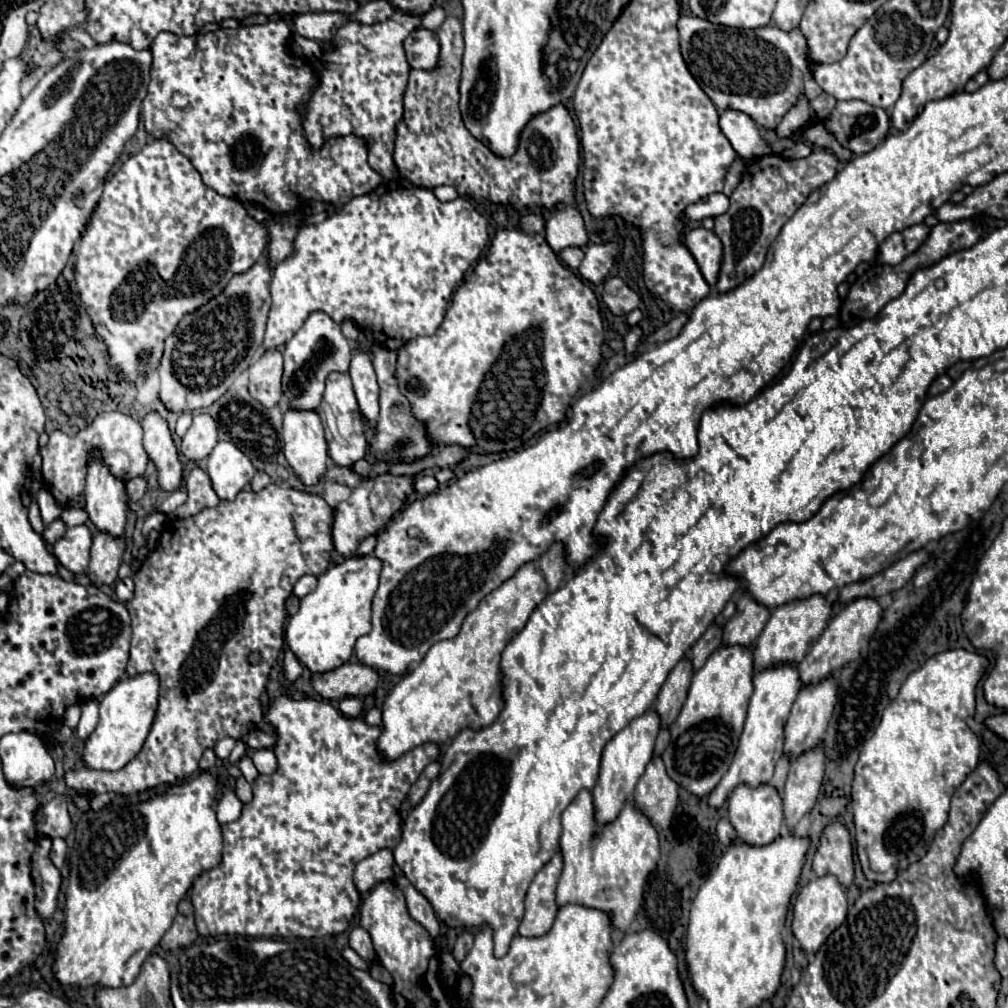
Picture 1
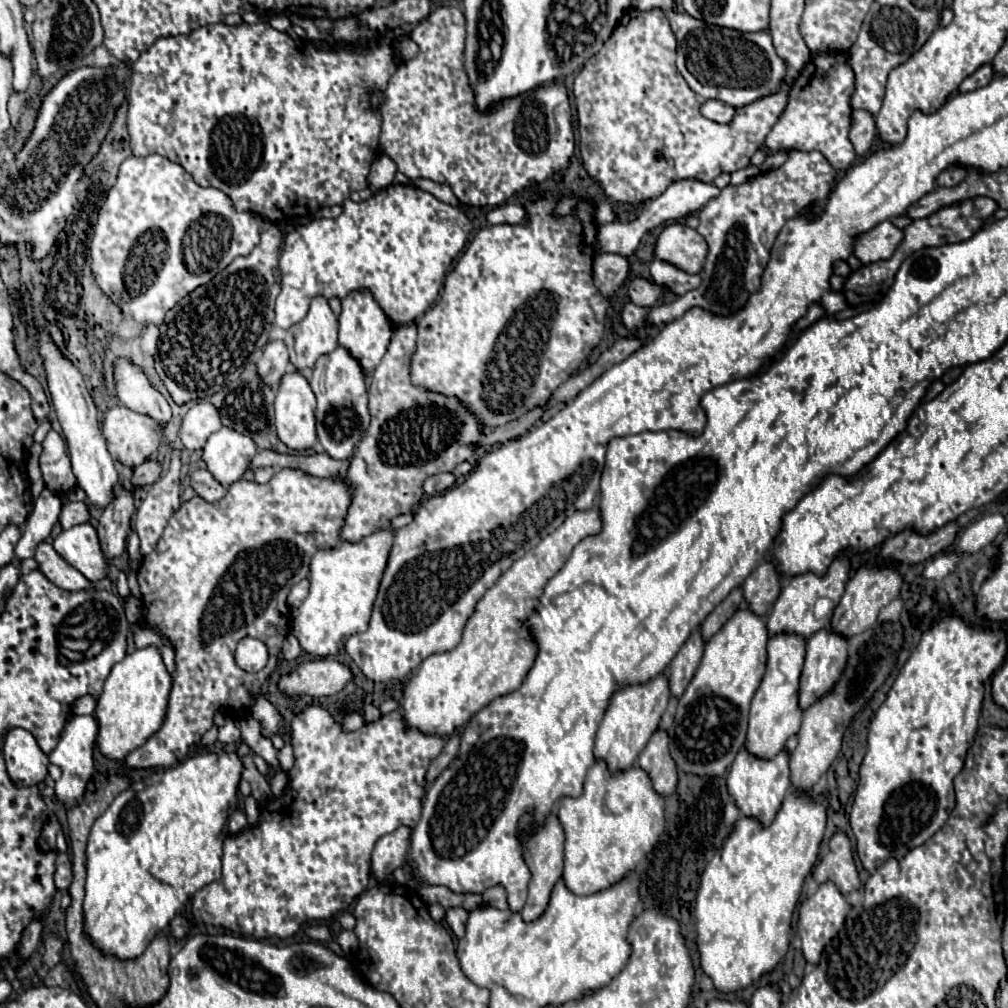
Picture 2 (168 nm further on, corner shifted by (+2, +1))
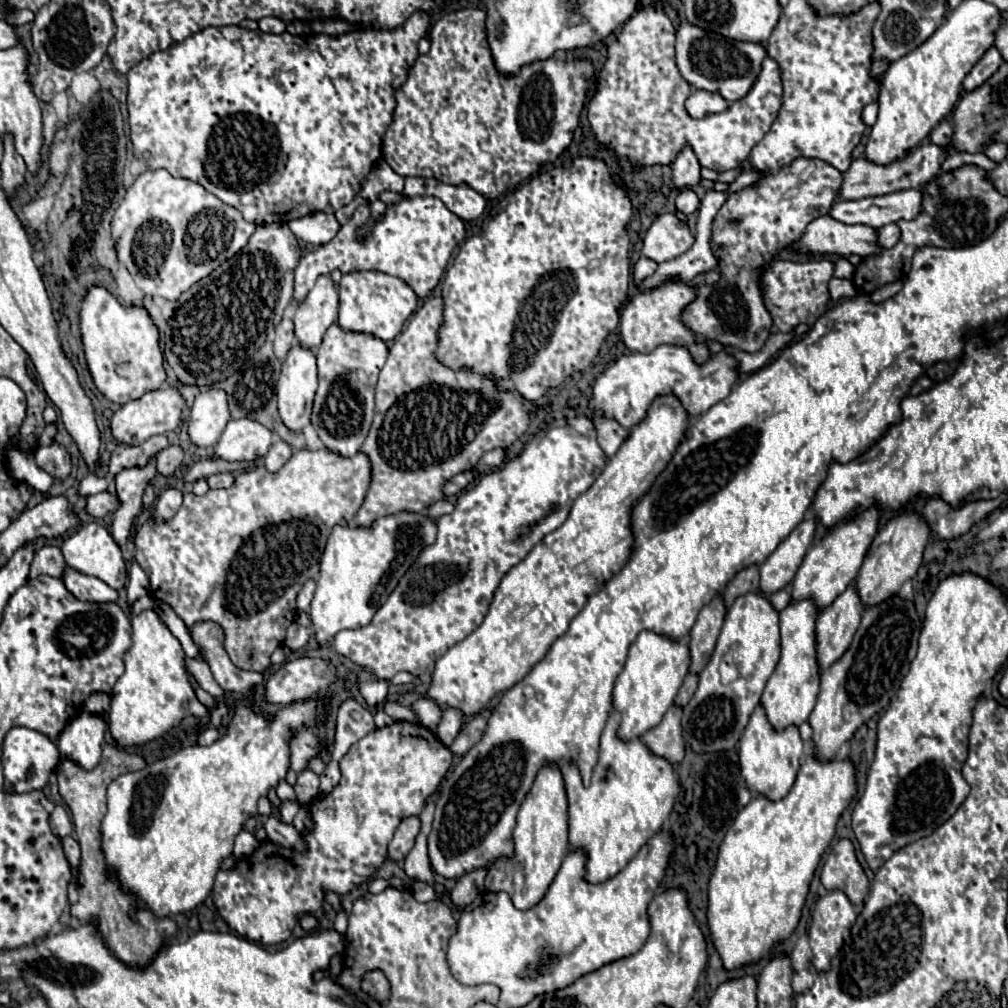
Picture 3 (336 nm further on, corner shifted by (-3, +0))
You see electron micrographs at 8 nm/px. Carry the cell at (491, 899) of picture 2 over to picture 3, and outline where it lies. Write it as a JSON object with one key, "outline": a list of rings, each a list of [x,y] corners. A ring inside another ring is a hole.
{"outline":[[[545,764],[527,792],[513,828],[513,856],[501,856],[489,868],[485,888],[489,892],[509,892],[515,908],[527,910],[535,906],[551,886],[563,858],[569,852],[567,842],[567,796],[557,764]]]}

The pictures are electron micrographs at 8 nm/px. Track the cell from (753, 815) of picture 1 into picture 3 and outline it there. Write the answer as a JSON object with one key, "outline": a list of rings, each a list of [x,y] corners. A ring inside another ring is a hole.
{"outline":[[[761,704],[755,706],[749,724],[741,736],[739,742],[739,762],[741,762],[741,776],[747,782],[751,792],[757,794],[765,794],[771,800],[779,800],[783,798],[789,790],[791,784],[795,782],[799,764],[801,764],[801,756],[803,756],[803,740],[799,736],[797,726],[787,726],[783,730],[775,730]]]}

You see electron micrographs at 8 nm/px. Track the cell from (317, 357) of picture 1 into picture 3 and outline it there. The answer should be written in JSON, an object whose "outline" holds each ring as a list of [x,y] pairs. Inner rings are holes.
{"outline":[[[319,276],[295,312],[295,336],[305,348],[321,344],[325,330],[337,320],[337,288],[331,276]]]}

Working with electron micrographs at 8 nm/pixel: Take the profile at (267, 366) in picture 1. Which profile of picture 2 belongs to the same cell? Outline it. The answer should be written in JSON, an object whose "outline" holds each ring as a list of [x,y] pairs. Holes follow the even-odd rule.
{"outline":[[[270,341],[264,347],[262,357],[256,361],[256,371],[258,371],[258,377],[262,379],[262,385],[276,391],[278,383],[282,381],[282,375],[290,371],[286,345],[282,341]]]}

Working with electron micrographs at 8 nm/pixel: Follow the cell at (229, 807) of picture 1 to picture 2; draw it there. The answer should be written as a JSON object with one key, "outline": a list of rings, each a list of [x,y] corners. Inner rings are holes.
{"outline":[[[234,811],[234,813],[230,815],[230,819],[228,819],[228,831],[230,831],[230,833],[242,831],[246,825],[248,825],[248,821],[246,821],[246,815],[244,815],[242,811]]]}

